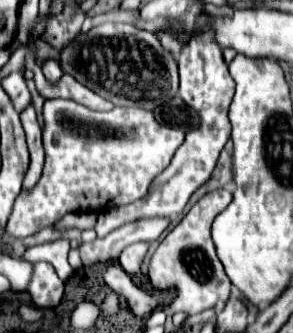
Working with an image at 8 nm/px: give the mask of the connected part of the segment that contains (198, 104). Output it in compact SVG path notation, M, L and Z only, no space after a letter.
M206 35L194 37L180 51L178 65L180 65L180 97L184 99L186 105L190 105L194 111L198 111L200 127L186 135L184 143L178 147L176 155L172 157L172 163L152 181L150 191L142 201L100 213L98 223L94 227L98 237L104 237L110 231L122 227L124 223L130 223L136 219L146 219L146 217L174 219L176 215L180 215L184 211L190 195L210 179L210 175L216 167L218 155L220 155L222 147L226 145L226 141L230 139L228 107L234 97L234 81L228 73L228 65L222 59L222 49L218 49L218 45Z

